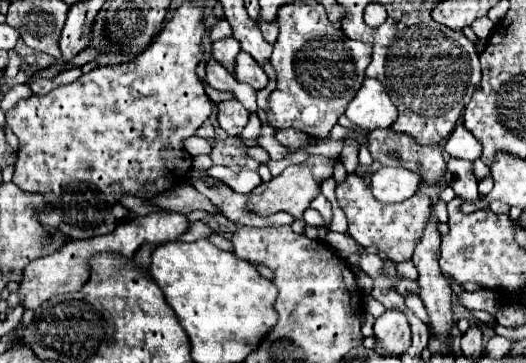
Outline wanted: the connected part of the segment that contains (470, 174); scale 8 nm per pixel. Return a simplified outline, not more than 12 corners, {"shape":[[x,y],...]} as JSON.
{"shape":[[450,159],[446,183],[464,201],[478,199],[474,163]]}

